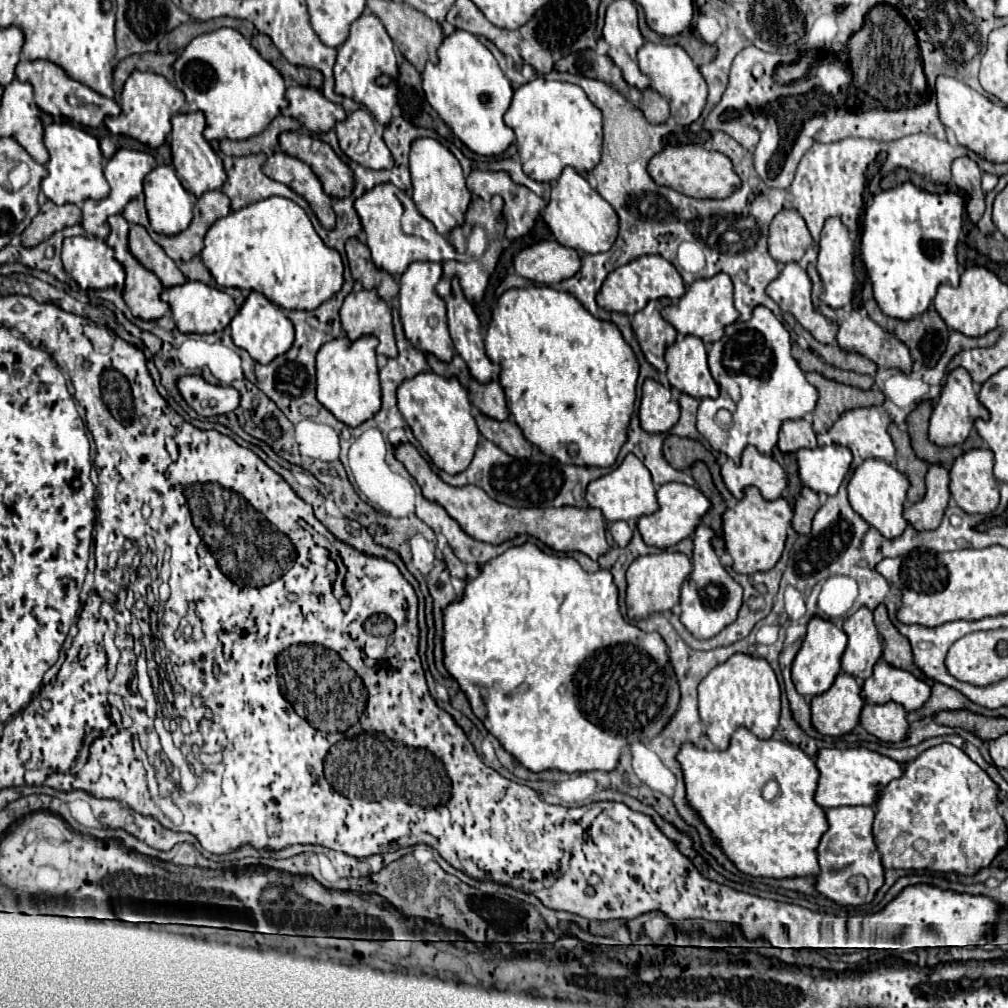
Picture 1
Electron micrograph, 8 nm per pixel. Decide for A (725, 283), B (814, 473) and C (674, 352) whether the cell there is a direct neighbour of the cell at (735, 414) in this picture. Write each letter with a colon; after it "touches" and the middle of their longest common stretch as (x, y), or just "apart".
A: touches (723, 333)
B: apart
C: touches (708, 365)

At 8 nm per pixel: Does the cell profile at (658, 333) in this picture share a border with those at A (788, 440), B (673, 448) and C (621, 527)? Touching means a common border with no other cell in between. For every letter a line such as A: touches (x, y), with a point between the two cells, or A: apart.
A: apart
B: apart
C: apart

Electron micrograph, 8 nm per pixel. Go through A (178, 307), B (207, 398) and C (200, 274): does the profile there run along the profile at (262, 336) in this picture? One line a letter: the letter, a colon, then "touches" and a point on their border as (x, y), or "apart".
A: touches (234, 316)
B: apart
C: apart

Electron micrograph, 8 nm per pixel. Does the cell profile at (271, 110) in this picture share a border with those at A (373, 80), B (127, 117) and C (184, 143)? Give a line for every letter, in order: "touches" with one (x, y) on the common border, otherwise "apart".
A: apart
B: touches (182, 94)
C: touches (205, 122)

